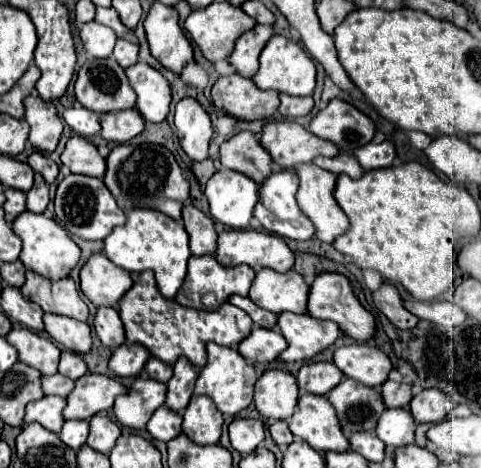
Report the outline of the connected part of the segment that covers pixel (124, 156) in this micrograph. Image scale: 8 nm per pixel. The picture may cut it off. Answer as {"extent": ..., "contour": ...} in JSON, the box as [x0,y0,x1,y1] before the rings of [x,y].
{"extent":[103,145,189,221],"contour":[[[117,145],[107,157],[107,171],[103,177],[107,189],[123,211],[145,207],[181,221],[181,205],[189,197],[189,181],[183,177],[173,153],[163,145]]]}

